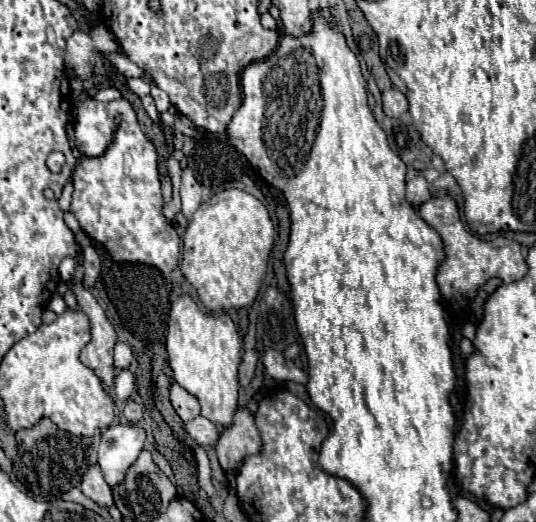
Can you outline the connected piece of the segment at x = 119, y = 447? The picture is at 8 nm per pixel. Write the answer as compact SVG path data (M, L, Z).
M112 425L102 433L98 447L98 465L110 487L124 481L126 471L136 463L146 441L144 429L138 425Z

